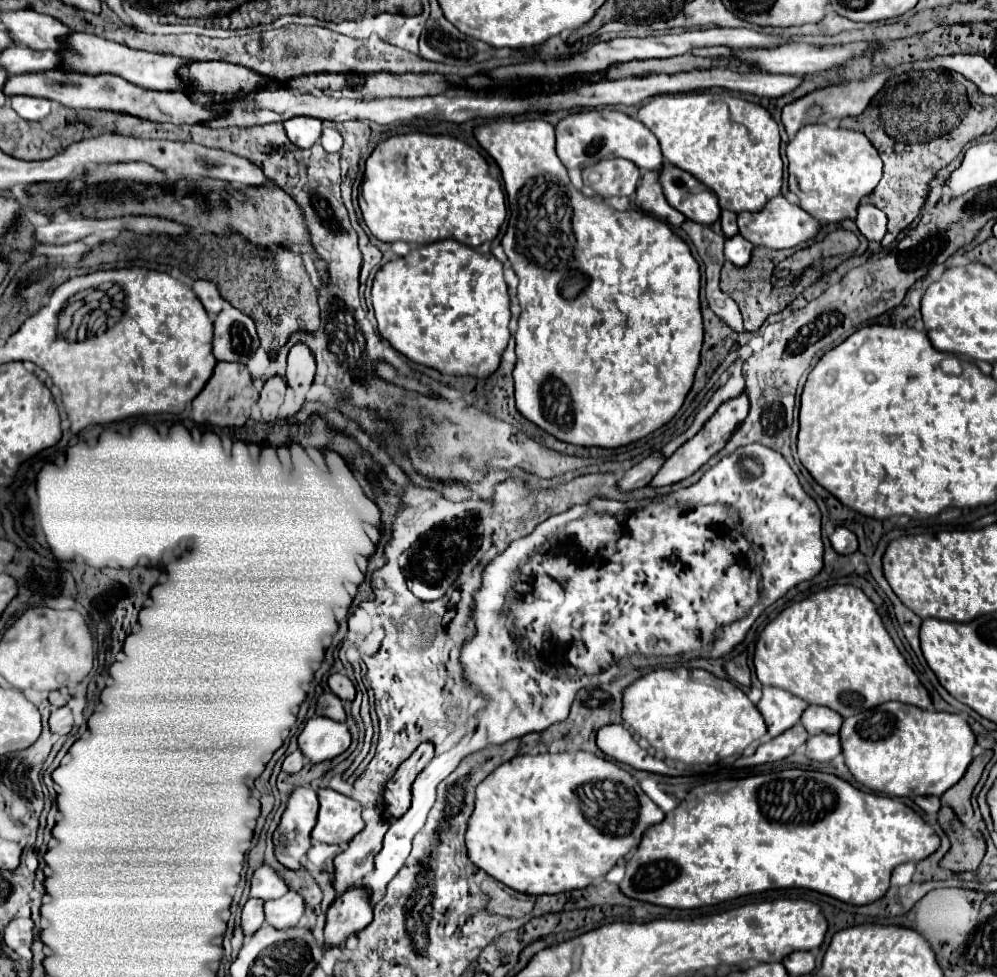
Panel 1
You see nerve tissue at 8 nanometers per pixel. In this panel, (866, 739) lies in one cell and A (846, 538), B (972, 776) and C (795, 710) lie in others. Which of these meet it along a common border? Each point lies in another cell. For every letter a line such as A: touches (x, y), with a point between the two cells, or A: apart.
A: apart
B: touches (965, 772)
C: apart

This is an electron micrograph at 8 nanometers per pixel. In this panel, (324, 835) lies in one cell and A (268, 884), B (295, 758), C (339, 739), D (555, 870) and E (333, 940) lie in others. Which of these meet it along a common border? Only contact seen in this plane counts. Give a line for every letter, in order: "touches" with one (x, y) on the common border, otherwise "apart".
A: apart
B: apart
C: apart
D: apart
E: apart

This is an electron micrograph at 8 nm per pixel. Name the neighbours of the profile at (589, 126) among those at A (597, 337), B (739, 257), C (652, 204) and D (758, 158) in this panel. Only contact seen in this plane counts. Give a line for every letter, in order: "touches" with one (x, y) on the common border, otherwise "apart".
A: touches (556, 151)
B: apart
C: touches (651, 169)
D: touches (654, 136)

